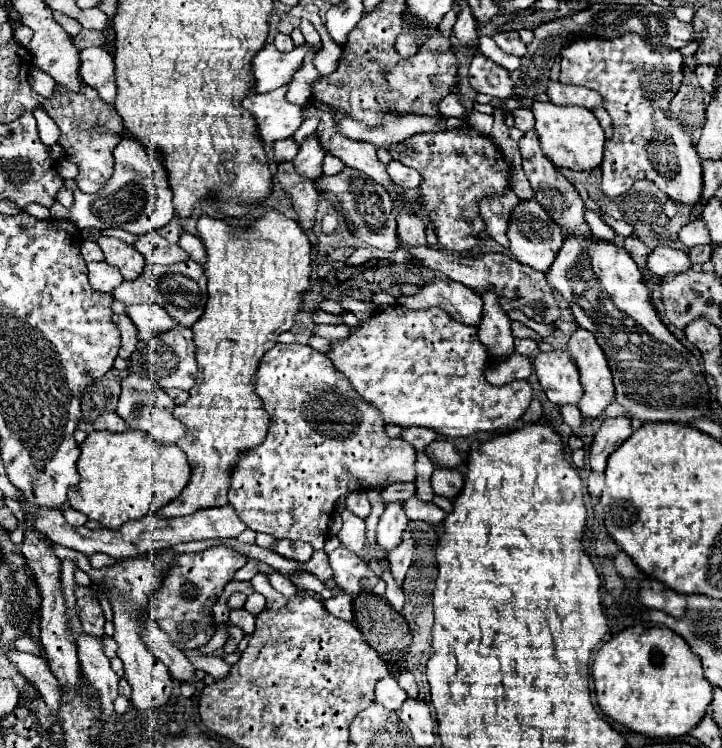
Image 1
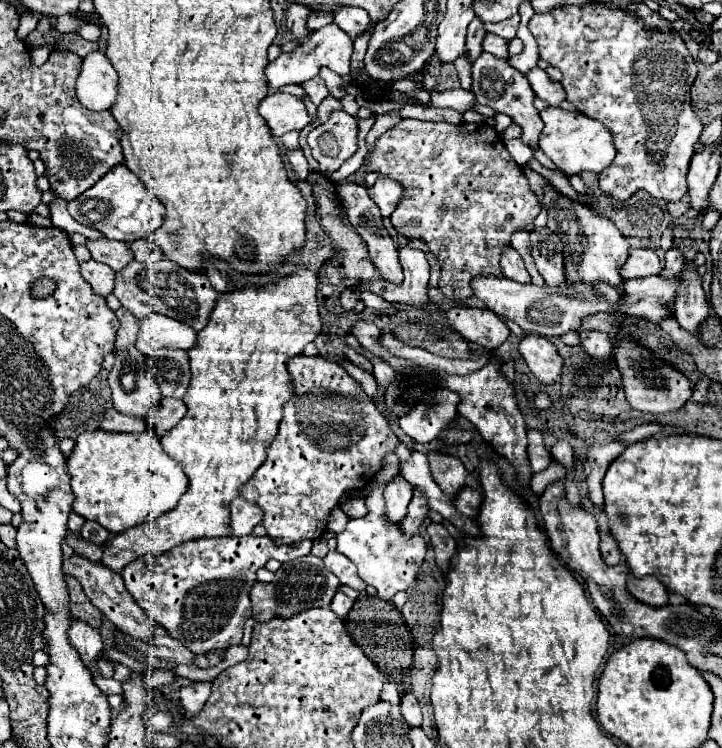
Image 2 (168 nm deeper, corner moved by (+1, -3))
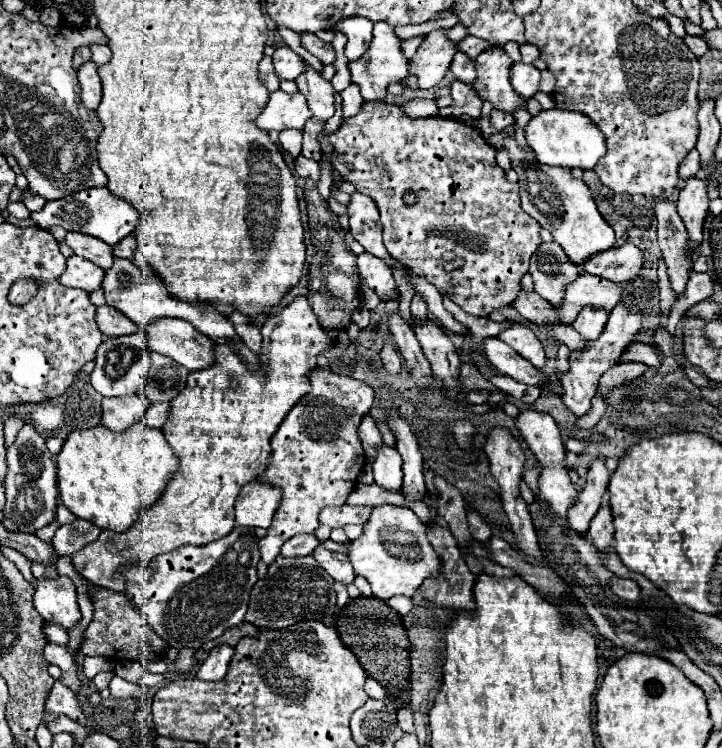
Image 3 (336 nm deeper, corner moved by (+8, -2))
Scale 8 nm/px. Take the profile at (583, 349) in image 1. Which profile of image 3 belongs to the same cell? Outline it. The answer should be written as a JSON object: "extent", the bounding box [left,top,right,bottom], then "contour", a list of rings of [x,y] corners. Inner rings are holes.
{"extent":[572,307,608,339],"contour":[[[586,307],[584,311],[580,311],[580,315],[572,323],[572,327],[584,339],[598,339],[606,327],[606,321],[608,321],[608,315],[604,315],[604,311],[592,311]]]}

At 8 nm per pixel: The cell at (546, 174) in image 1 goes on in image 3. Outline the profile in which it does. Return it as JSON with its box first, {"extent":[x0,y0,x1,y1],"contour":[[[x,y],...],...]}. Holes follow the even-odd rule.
{"extent":[470,47,524,113],"contour":[[[500,47],[484,51],[476,57],[476,81],[470,85],[480,99],[488,99],[494,109],[514,113],[524,105],[524,99],[512,89],[510,83],[512,59]]]}

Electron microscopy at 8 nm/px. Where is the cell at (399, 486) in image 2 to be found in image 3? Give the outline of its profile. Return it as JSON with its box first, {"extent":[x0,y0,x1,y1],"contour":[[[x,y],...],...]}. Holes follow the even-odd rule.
{"extent":[374,445,402,491],"contour":[[[382,445],[374,459],[374,483],[386,491],[400,491],[402,487],[402,459],[392,447]]]}

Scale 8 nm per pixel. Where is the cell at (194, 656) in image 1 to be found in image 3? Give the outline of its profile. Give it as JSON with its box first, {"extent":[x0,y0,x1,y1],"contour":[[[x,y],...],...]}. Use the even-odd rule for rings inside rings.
{"extent":[80,587,168,661],"contour":[[[104,587],[94,589],[94,617],[92,623],[86,629],[84,643],[80,651],[84,655],[102,655],[106,659],[126,659],[126,661],[148,661],[148,659],[158,659],[162,653],[168,649],[166,641],[160,639],[144,621],[140,611],[128,603],[124,593],[116,593]]]}

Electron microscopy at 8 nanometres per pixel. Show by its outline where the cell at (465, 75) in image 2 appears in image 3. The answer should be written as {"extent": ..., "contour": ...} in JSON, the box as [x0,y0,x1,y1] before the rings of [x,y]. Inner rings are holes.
{"extent":[438,79,482,119],"contour":[[[455,79],[451,83],[450,88],[453,88],[454,105],[440,108],[438,115],[443,118],[452,119],[460,119],[462,115],[470,115],[470,117],[476,119],[480,115],[482,101],[480,101],[480,97],[476,97],[476,93],[470,89],[470,85]]]}

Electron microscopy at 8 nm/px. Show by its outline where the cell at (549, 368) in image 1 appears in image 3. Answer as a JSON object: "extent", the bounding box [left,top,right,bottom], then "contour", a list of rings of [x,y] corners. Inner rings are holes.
{"extent":[498,323,546,369],"contour":[[[518,323],[518,325],[502,331],[498,337],[504,343],[508,343],[518,355],[522,355],[526,361],[530,361],[536,369],[544,367],[544,363],[546,363],[544,347],[542,347],[542,343],[532,327]]]}

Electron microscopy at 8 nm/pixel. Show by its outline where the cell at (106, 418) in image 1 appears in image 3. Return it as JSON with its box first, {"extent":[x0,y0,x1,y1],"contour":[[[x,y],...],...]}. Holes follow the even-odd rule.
{"extent":[102,395,148,431],"contour":[[[128,395],[128,399],[102,399],[102,425],[110,431],[126,431],[140,419],[144,419],[144,411],[148,407],[148,399],[144,395]]]}

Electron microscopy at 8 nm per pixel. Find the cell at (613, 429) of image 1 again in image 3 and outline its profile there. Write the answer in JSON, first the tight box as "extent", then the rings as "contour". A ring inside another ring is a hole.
{"extent":[568,457,610,533],"contour":[[[604,457],[594,459],[586,471],[586,483],[584,483],[582,491],[578,493],[576,505],[572,507],[572,511],[568,511],[570,527],[576,527],[584,533],[588,531],[592,517],[598,513],[598,509],[602,505],[602,497],[606,493],[608,479],[610,479],[610,473],[606,467],[606,459]]]}

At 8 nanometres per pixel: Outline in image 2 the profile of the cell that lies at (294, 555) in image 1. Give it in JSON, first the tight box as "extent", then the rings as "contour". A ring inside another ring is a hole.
{"extent":[121,536,311,654],"contour":[[[229,536],[229,538],[203,538],[191,540],[187,544],[179,544],[171,552],[163,556],[141,556],[139,560],[127,564],[121,576],[127,584],[127,590],[139,602],[139,606],[161,624],[167,634],[187,646],[193,654],[205,654],[211,650],[227,650],[233,644],[239,644],[243,638],[243,624],[251,618],[251,600],[249,588],[257,582],[257,570],[265,566],[265,562],[276,559],[281,563],[293,561],[299,556],[307,556],[311,552],[311,540],[301,540],[289,546],[275,546],[269,536]]]}

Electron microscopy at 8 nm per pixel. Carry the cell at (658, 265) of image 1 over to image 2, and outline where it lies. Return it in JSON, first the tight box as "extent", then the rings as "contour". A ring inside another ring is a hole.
{"extent":[621,248,663,278],"contour":[[[635,248],[629,250],[627,264],[623,264],[621,276],[625,278],[643,278],[643,276],[653,276],[663,270],[655,250],[645,250],[645,248]]]}

